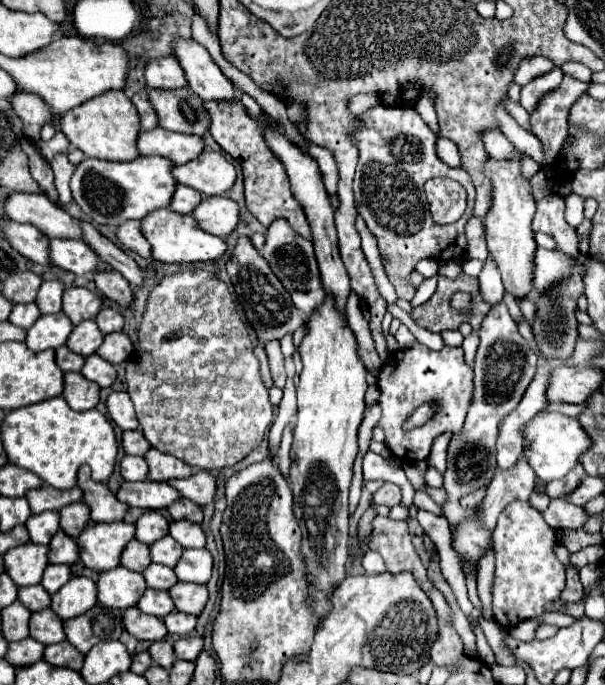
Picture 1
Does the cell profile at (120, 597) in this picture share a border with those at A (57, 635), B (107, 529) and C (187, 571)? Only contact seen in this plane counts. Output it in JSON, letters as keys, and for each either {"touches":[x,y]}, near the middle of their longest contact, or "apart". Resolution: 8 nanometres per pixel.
{"A":"apart","B":{"touches":[110,569]},"C":"apart"}

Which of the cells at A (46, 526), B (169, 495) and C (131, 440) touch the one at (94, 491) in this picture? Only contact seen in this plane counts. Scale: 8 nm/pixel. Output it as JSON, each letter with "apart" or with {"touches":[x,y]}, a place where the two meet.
{"A":"apart","B":{"touches":[121,500]},"C":"apart"}

